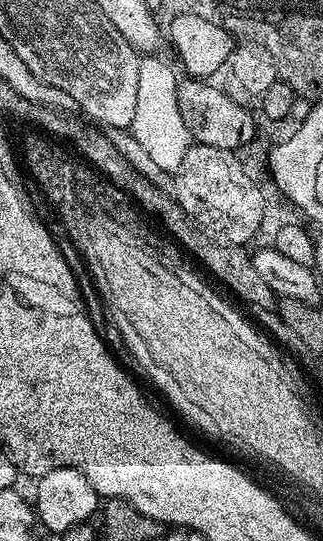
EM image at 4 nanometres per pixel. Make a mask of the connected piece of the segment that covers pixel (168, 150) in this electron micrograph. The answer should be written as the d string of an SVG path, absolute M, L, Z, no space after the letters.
M149 53L141 59L139 94L135 101L135 121L131 131L126 128L110 128L107 134L112 144L119 149L126 164L136 174L151 181L156 187L168 190L172 186L171 173L176 173L179 169L191 145L191 136L187 129L187 121L183 121L183 113L179 113L179 75L169 68L167 60L160 59L159 56L157 53Z

